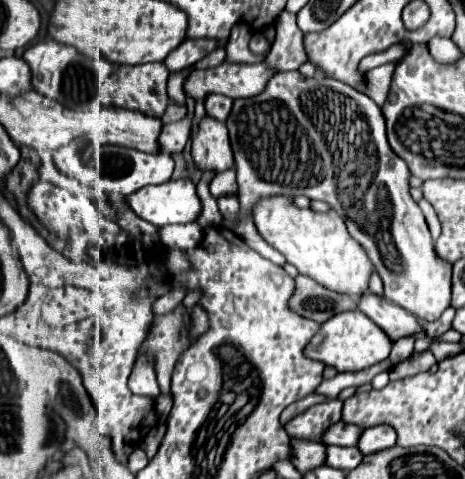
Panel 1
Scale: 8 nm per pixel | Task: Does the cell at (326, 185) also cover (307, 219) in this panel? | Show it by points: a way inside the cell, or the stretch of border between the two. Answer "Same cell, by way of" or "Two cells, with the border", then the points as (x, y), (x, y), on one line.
Two cells, with the border (330, 209), (336, 210), (337, 214), (345, 221), (349, 234), (361, 244), (373, 265)

